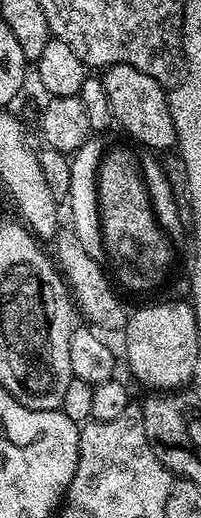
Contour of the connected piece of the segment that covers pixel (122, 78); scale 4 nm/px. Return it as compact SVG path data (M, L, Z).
M130 64L109 66L103 71L102 77L115 125L121 126L134 141L152 150L171 151L176 144L176 133L165 87L158 80L146 76L146 72L138 72L138 68Z

